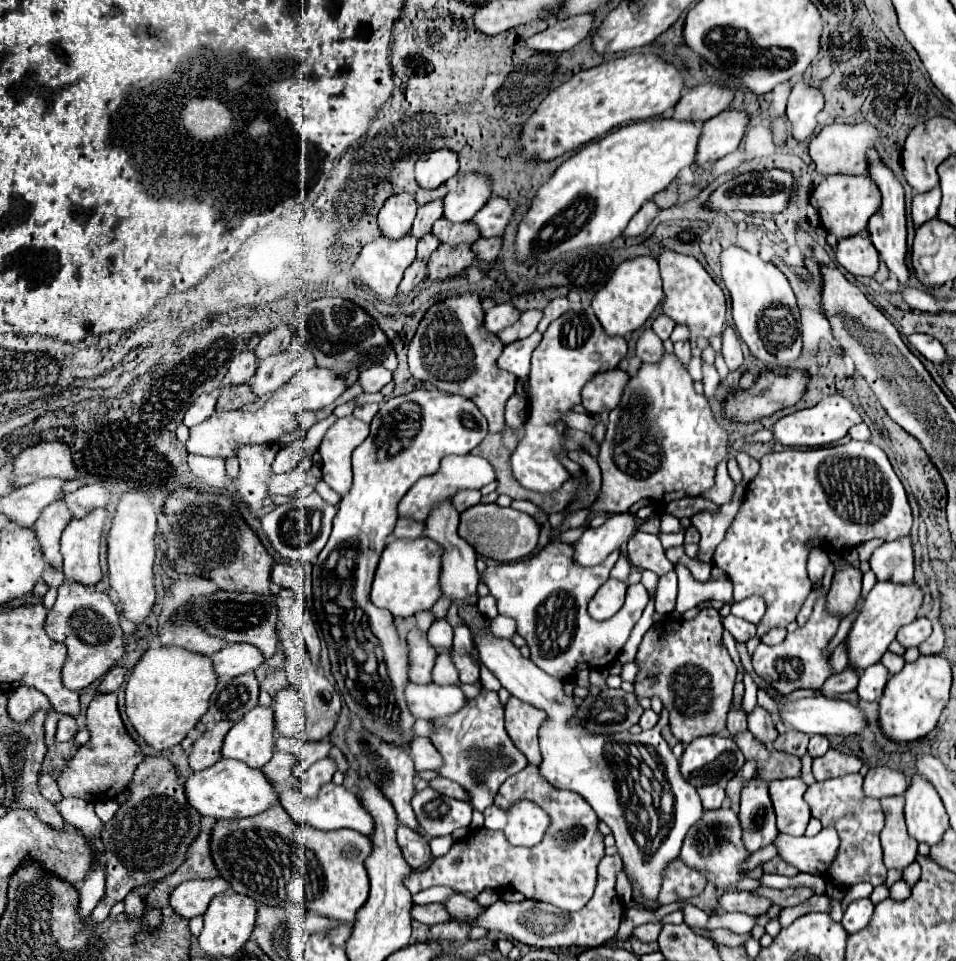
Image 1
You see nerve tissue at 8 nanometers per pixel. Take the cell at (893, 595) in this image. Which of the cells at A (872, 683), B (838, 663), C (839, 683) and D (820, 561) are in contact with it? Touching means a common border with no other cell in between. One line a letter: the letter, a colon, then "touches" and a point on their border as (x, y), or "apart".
A: touches (869, 666)
B: touches (846, 653)
C: touches (854, 669)
D: apart

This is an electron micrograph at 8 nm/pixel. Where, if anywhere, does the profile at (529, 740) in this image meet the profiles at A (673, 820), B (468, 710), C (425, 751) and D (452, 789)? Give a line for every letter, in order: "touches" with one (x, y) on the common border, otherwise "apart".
A: touches (540, 727)
B: touches (511, 739)
C: apart
D: apart

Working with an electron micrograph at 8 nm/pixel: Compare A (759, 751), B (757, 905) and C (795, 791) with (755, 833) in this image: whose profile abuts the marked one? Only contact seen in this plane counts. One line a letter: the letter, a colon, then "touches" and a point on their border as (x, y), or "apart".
A: touches (761, 780)
B: apart
C: touches (772, 808)

